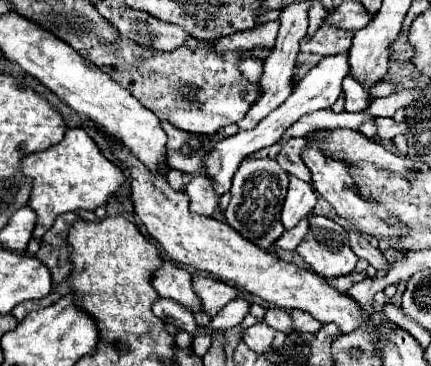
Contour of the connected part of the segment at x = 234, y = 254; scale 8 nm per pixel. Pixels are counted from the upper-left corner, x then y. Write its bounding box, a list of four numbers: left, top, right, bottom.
[114,146,372,334]

